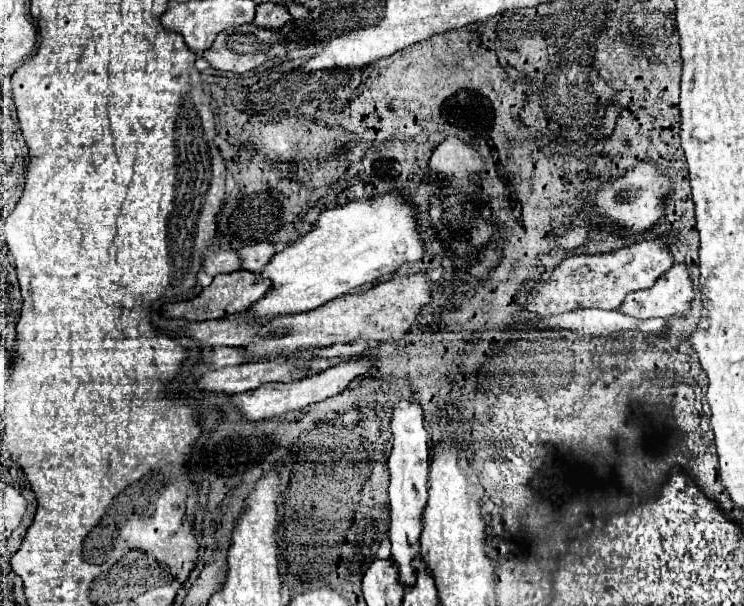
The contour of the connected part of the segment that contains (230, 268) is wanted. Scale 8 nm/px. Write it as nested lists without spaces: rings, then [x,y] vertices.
[[[235,250],[211,252],[203,262],[203,272],[207,272],[209,276],[231,274],[231,272],[237,272],[237,270],[239,270],[239,254]]]

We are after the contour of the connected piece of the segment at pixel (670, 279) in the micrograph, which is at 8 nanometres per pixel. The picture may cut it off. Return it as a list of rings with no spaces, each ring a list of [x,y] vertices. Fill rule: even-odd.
[[[673,264],[667,272],[663,272],[663,276],[659,276],[659,280],[651,288],[627,294],[623,304],[617,310],[625,316],[633,316],[633,318],[639,318],[639,320],[647,320],[647,318],[665,318],[665,320],[685,318],[691,312],[693,298],[695,298],[695,286],[693,286],[693,280],[689,278],[687,266],[685,264]]]

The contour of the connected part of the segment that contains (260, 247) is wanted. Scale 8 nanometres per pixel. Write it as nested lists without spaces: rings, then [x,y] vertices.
[[[259,242],[259,244],[249,244],[239,250],[243,258],[243,270],[251,272],[261,272],[267,266],[267,260],[277,252],[277,246],[271,242]]]

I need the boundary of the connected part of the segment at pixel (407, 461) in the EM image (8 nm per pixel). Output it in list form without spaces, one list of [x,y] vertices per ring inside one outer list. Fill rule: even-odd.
[[[403,400],[393,410],[391,420],[393,430],[393,452],[389,456],[389,472],[391,472],[391,486],[389,486],[389,500],[391,500],[391,560],[399,568],[399,580],[403,586],[415,584],[415,558],[419,558],[419,532],[423,504],[427,504],[427,472],[429,472],[429,434],[423,424],[423,410],[413,400]]]

